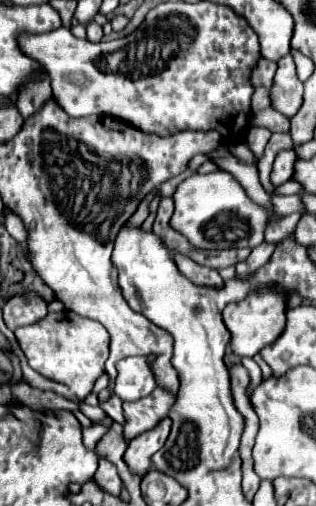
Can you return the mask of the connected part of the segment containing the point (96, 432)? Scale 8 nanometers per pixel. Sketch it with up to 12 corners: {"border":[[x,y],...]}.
{"border":[[89,426],[83,430],[83,444],[93,450],[97,438],[107,426]]}

